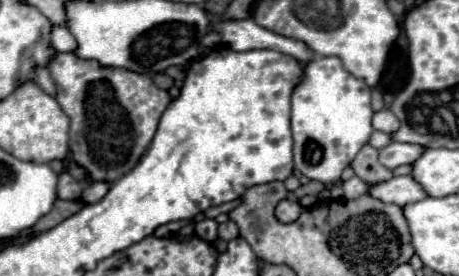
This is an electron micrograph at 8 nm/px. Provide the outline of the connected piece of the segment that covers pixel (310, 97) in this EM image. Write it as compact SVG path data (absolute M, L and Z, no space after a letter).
M315 57L303 71L305 79L291 95L295 169L299 169L307 179L329 185L341 177L341 171L351 165L373 133L371 87L365 81L351 77L337 57Z

